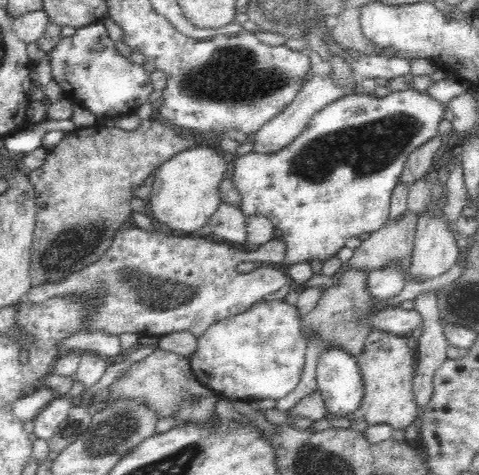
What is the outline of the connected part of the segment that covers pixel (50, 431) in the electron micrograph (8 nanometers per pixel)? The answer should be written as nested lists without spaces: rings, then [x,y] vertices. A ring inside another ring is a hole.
[[[55,398],[41,409],[33,418],[34,433],[37,438],[49,440],[57,430],[68,422],[67,414],[80,400],[73,398]]]

